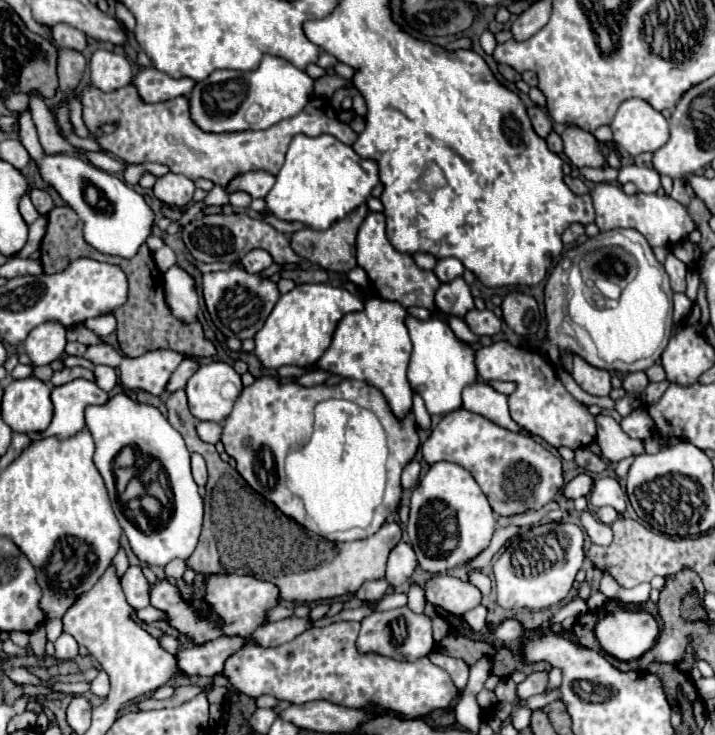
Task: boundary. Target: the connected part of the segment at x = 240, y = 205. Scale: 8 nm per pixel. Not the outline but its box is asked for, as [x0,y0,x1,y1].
[229,192,252,209]

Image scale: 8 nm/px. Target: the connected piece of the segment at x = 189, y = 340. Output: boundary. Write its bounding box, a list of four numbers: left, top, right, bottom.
[108,246,216,360]

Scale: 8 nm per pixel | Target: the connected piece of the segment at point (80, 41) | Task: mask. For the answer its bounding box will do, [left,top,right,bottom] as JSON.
[52,24,86,52]

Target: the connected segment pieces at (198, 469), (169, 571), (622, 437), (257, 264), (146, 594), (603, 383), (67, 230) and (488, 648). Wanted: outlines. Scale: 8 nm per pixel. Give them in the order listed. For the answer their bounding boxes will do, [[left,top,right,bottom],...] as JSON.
[[192,454,208,486],[164,560,186,582],[596,414,644,464],[242,250,272,274],[122,566,150,610],[572,356,612,396],[40,208,100,272],[436,636,496,666]]

